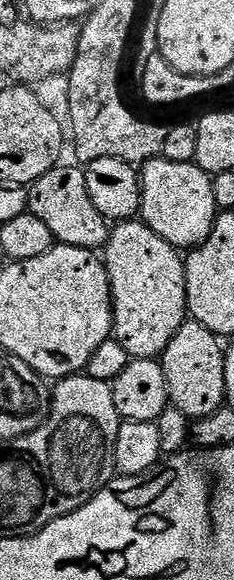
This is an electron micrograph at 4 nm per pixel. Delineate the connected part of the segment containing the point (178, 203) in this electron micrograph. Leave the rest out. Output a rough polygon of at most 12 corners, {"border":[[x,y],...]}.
{"border":[[196,163],[141,167],[142,222],[180,253],[213,233],[212,176]]}

